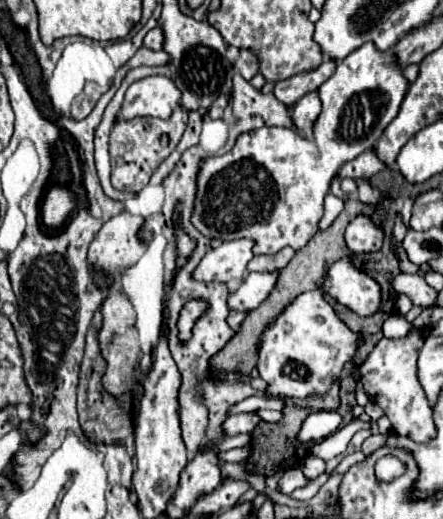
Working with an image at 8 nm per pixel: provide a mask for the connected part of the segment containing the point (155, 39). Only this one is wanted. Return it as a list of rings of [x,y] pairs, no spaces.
[[[161,27],[151,29],[151,31],[145,35],[143,45],[145,45],[145,47],[149,47],[149,49],[153,49],[153,51],[163,49],[163,31],[161,31]]]

